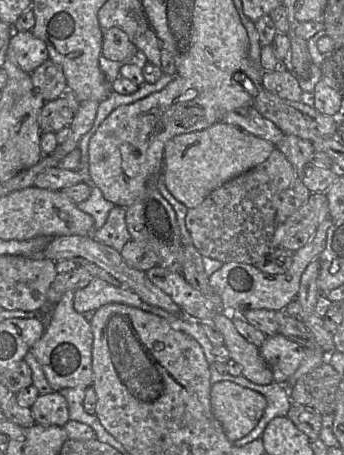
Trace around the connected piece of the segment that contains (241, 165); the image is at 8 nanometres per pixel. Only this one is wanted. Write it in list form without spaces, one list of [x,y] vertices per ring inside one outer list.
[[[219,121],[202,130],[176,135],[165,144],[163,151],[163,181],[169,192],[178,201],[188,209],[194,208],[201,204],[214,189],[266,161],[274,149],[275,145],[267,140]]]

